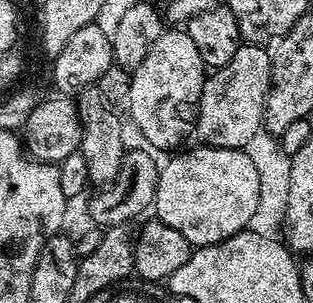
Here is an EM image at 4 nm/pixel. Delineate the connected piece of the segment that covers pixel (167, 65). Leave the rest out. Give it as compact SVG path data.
M183 28L166 29L153 42L143 62L132 69L130 76L127 90L129 112L132 122L145 138L145 144L168 152L178 149L185 136L194 131L207 77L205 62L188 31Z

